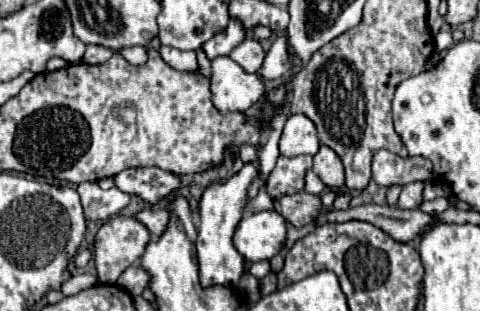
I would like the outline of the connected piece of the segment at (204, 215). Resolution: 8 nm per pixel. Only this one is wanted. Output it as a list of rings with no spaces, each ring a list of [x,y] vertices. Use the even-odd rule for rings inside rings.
[[[244,165],[244,169],[238,175],[226,179],[224,183],[214,183],[204,191],[204,197],[199,203],[198,239],[196,239],[200,285],[204,289],[212,285],[238,287],[244,275],[244,257],[232,245],[232,235],[238,221],[242,219],[246,207],[246,189],[254,177],[258,177],[258,169],[254,165]]]

